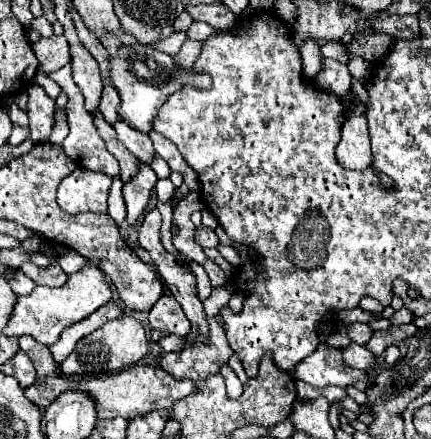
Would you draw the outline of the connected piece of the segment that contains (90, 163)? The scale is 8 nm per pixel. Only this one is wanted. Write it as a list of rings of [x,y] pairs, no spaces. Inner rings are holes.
[[[69,64],[63,66],[61,70],[57,72],[51,72],[49,74],[51,80],[55,80],[69,96],[69,102],[67,102],[67,122],[69,122],[69,136],[63,140],[63,150],[65,154],[77,164],[77,166],[83,166],[87,170],[95,170],[95,172],[105,172],[107,176],[115,176],[119,172],[119,164],[117,164],[117,158],[105,148],[101,136],[97,134],[95,126],[93,126],[93,116],[85,110],[85,104],[83,104],[83,96],[81,96],[81,90],[77,88],[77,84],[73,82],[73,76],[69,72]]]

